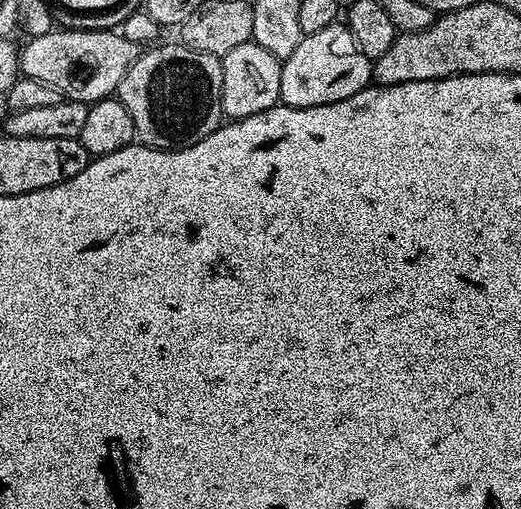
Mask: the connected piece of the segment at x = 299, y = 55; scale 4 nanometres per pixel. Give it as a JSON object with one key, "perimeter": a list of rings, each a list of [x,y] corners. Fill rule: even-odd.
{"perimeter":[[[337,22],[318,30],[318,34],[301,35],[298,47],[280,66],[280,104],[286,108],[326,106],[350,98],[374,80],[374,64],[358,50],[347,23]]]}

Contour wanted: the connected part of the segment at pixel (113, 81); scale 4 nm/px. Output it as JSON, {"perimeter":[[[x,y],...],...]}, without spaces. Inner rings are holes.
{"perimeter":[[[53,30],[50,34],[33,36],[28,45],[20,48],[20,71],[30,78],[38,78],[38,82],[46,82],[46,86],[54,86],[66,100],[77,100],[89,106],[98,100],[109,99],[119,89],[122,78],[126,78],[126,70],[140,57],[141,45],[130,42],[130,38],[122,38],[119,31],[112,32],[60,32]]]}

